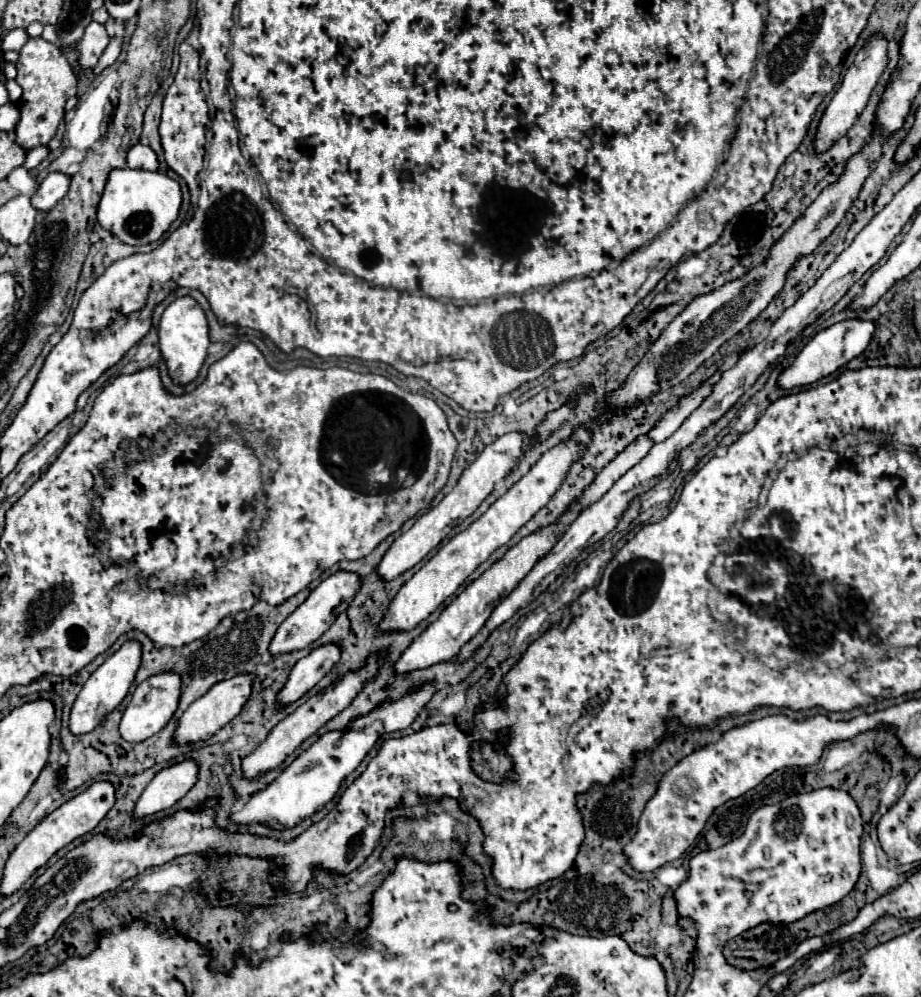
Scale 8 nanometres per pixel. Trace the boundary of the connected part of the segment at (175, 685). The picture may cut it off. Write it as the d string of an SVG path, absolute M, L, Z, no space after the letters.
M161 673L157 677L149 677L149 681L139 683L131 695L129 705L123 711L123 717L119 723L121 737L129 743L139 743L159 733L173 717L179 697L181 697L181 679L175 673Z

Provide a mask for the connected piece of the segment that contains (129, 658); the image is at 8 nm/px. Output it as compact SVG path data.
M127 641L123 643L123 647L113 653L83 685L81 693L77 695L73 707L71 707L71 715L69 715L69 731L73 735L83 735L93 731L107 713L111 713L127 695L131 683L135 681L135 673L139 669L141 663L141 645L135 641Z

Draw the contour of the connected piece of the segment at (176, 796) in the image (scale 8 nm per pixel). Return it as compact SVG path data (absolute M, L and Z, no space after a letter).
M187 759L173 767L167 767L155 775L139 797L133 819L143 819L147 815L171 809L197 781L197 763Z

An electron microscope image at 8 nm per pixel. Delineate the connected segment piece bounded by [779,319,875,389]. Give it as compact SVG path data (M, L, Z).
M847 319L847 321L839 321L823 331L819 331L803 349L801 353L795 357L793 365L789 365L781 375L779 375L779 387L783 389L791 389L791 387L801 387L801 385L811 385L831 373L835 373L839 367L847 365L851 359L859 357L871 337L875 333L875 323L873 321L863 321L863 319Z

